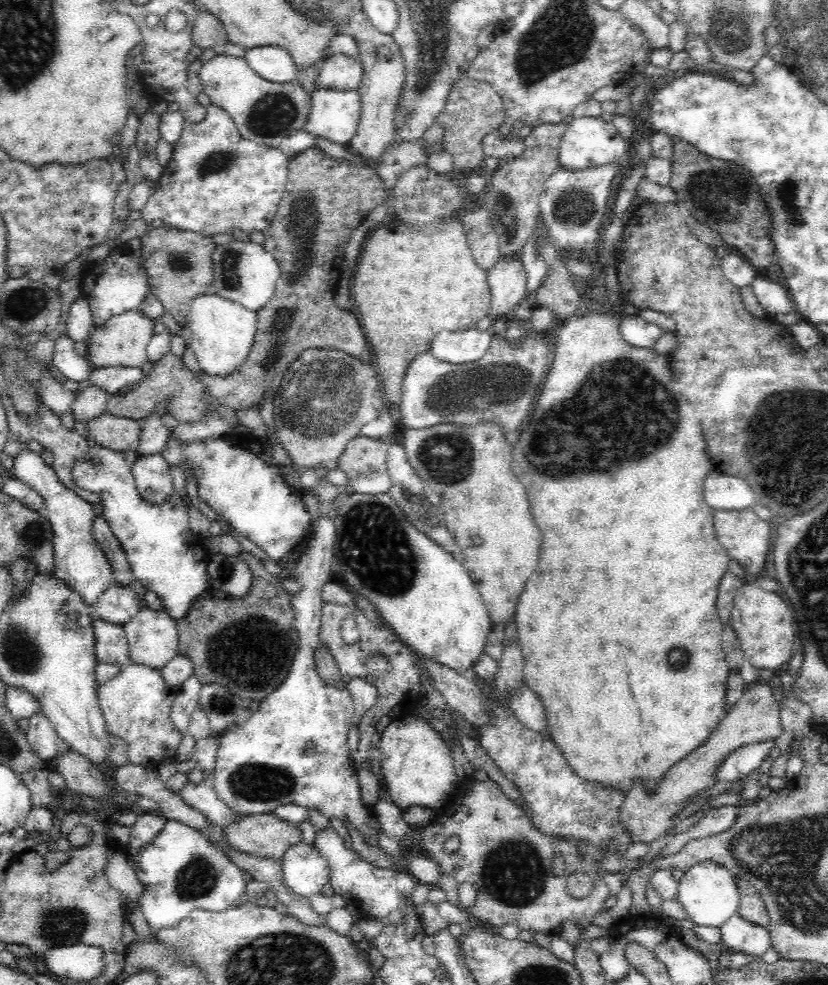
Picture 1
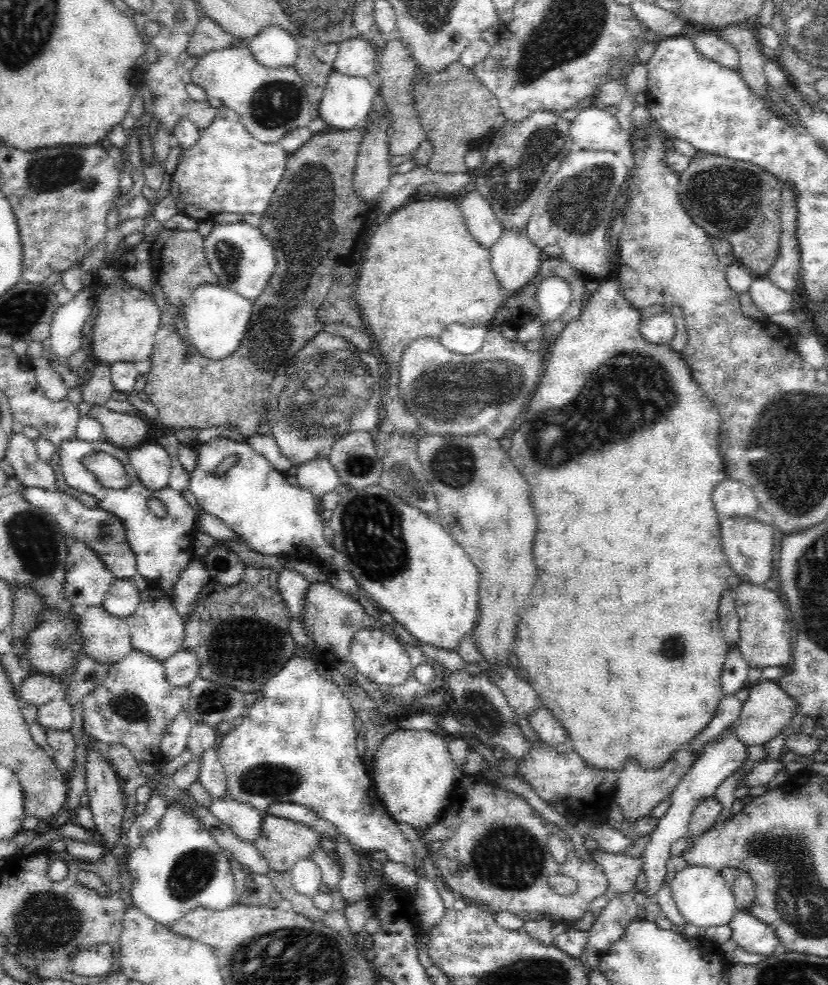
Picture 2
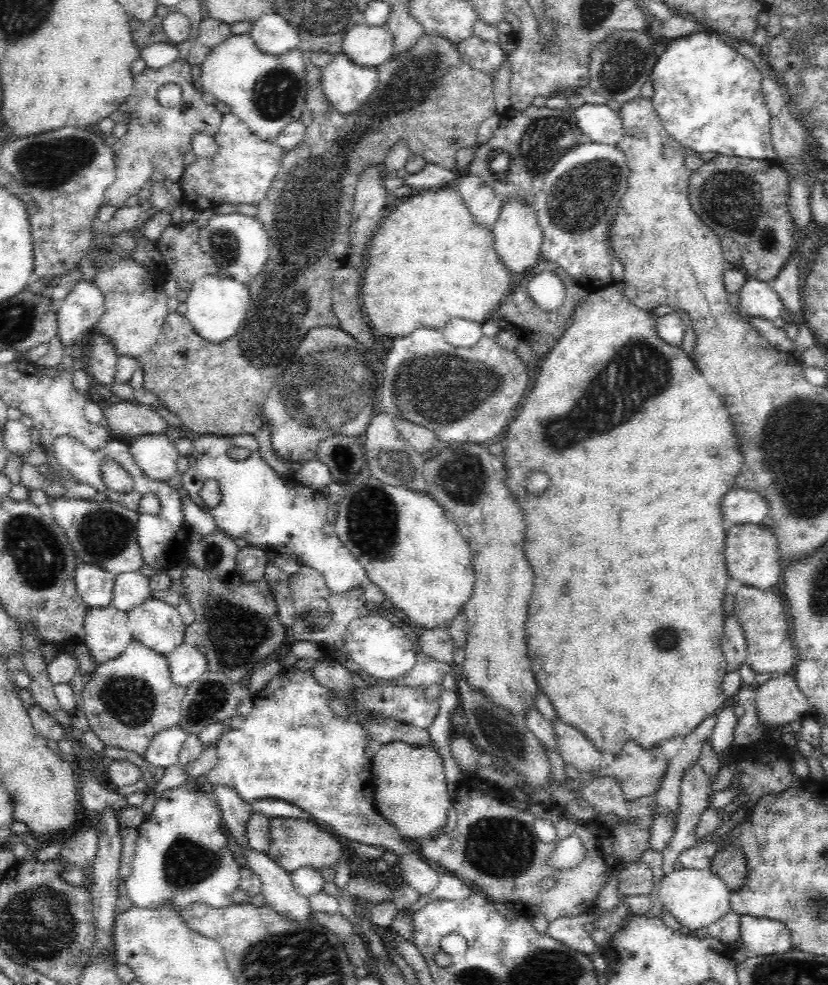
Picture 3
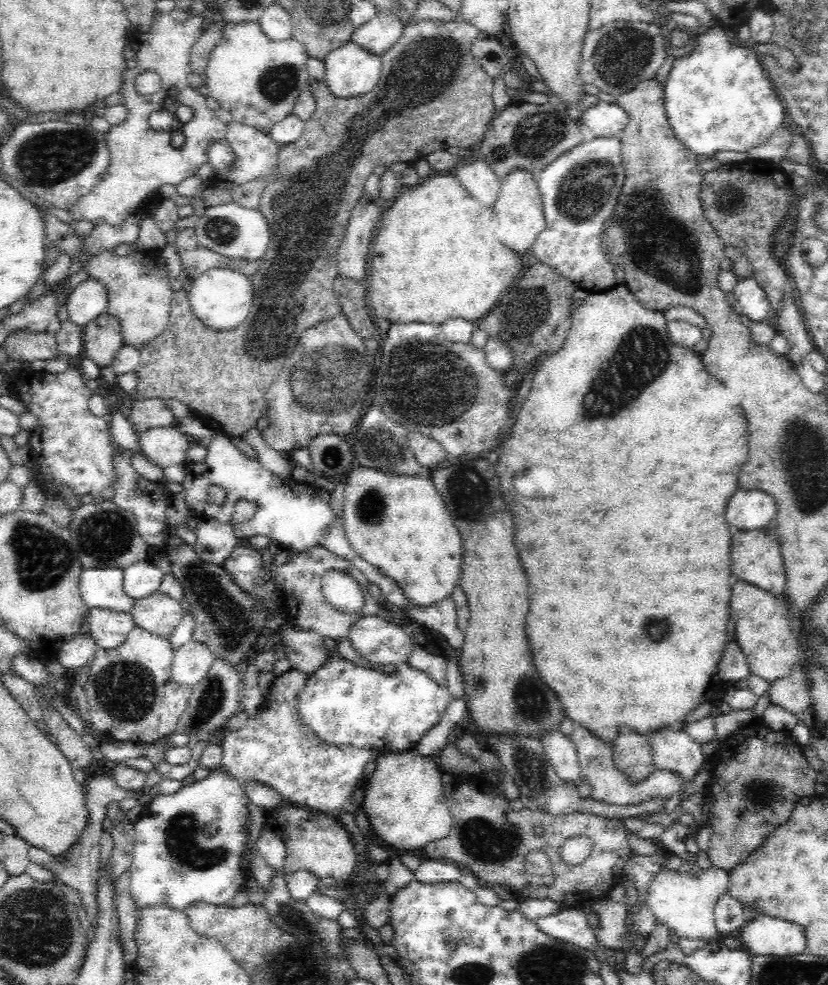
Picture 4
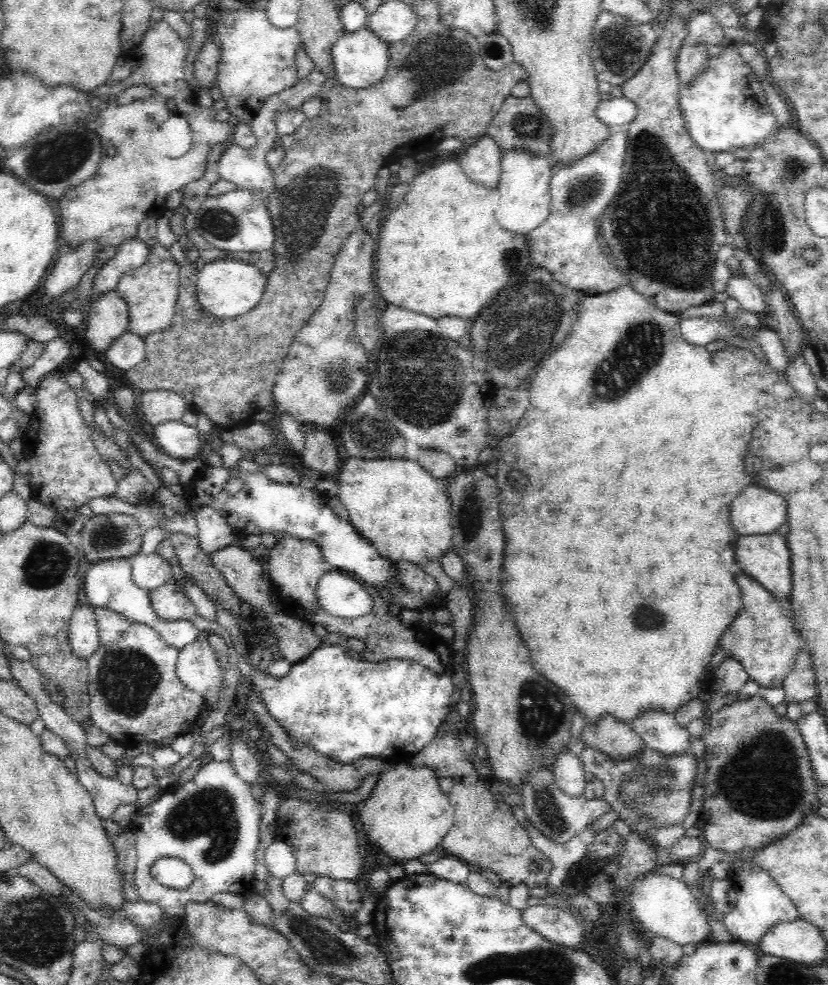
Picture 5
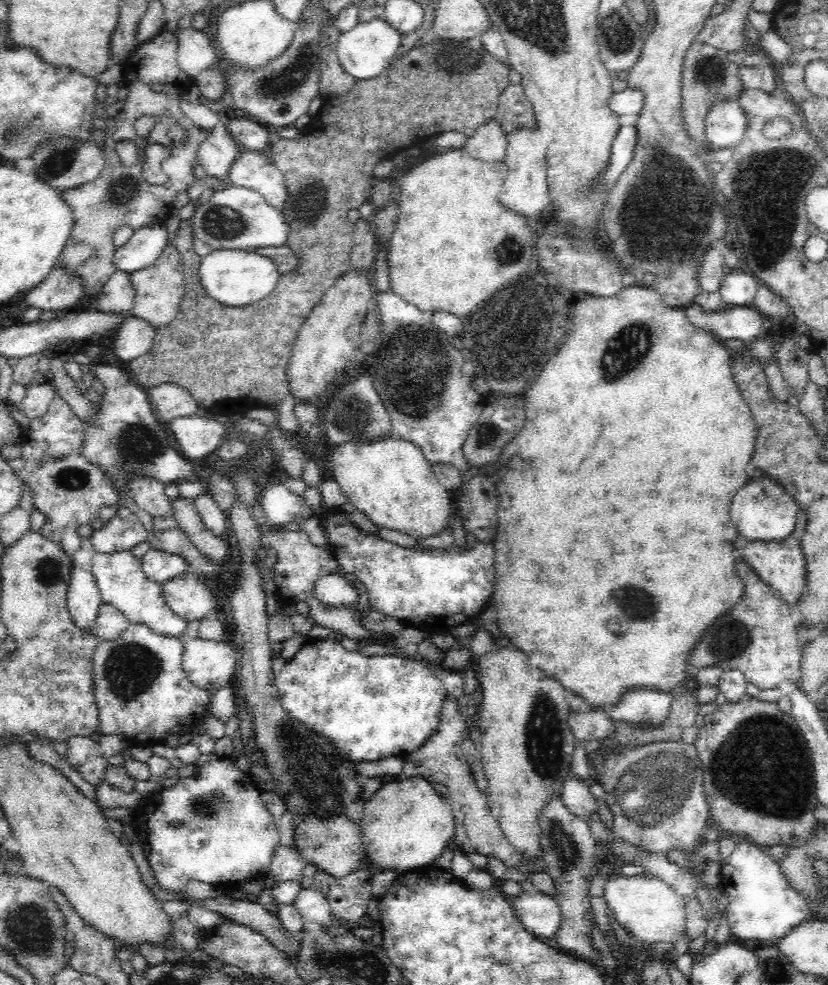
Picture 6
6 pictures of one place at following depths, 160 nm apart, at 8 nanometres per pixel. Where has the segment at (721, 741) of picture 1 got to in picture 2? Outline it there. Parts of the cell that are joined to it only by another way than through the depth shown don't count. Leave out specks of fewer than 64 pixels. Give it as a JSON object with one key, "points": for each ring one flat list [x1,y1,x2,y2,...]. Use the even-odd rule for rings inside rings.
{"points":[[764,680,754,683,749,692,749,697,744,704,742,716,736,724,732,724,738,738,745,744,759,744,772,740,783,729,792,726,793,719,797,716,798,702,784,693,780,685,774,680],[684,746,678,750,669,760,666,760,662,767,646,770,642,769,640,763,631,757,623,767,623,770,618,772,616,780,614,780,614,799,620,805,623,815,628,821,638,820,642,816,649,816,650,810,662,800,670,797,671,792,676,787,676,784,682,780,682,776,689,772,689,769,695,764,693,754]]}

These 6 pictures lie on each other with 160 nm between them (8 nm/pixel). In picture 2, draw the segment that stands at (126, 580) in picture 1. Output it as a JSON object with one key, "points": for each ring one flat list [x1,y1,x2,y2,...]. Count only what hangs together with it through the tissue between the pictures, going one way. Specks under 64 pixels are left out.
{"points":[[29,488,21,493,26,501,36,508,41,508,56,521,60,530,76,541,92,549,116,578,132,578,138,572,137,558,128,544,126,529,121,518,100,507,86,507,80,500,58,490]]}

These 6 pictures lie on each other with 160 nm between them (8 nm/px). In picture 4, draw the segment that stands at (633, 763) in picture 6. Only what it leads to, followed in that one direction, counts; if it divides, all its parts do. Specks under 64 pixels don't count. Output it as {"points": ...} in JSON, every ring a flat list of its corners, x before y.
{"points":[[575,724,571,741,575,744,581,774,592,789,591,797,616,806,636,806,653,798,668,800,674,794,680,793,685,780,679,774,668,770,657,769,646,780,632,782,624,773,618,771,613,764,613,754,610,744,592,735,588,729]]}

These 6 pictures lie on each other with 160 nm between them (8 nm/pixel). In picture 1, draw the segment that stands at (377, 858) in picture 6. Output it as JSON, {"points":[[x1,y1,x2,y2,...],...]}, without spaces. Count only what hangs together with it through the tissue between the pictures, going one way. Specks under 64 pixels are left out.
{"points":[[410,714,405,719,392,722,382,734,379,752,384,792,401,812,412,807,424,807,436,815,457,787,459,778,455,774,450,745,421,718]]}

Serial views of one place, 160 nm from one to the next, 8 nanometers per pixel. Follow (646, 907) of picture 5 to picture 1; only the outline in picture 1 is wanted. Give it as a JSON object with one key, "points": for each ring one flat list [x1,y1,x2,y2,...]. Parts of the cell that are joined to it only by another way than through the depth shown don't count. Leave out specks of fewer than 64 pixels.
{"points":[[704,861,688,868,677,882,676,898,686,911,686,918,695,925,721,927,738,910,738,885,734,874,714,861]]}

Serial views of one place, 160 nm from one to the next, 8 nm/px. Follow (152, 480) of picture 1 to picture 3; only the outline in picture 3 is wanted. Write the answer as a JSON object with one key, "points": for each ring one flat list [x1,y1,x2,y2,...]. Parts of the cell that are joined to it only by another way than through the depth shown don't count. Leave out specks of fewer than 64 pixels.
{"points":[[142,434,128,445,134,460,148,478,166,481,176,474,177,460,181,456,176,442,167,435]]}

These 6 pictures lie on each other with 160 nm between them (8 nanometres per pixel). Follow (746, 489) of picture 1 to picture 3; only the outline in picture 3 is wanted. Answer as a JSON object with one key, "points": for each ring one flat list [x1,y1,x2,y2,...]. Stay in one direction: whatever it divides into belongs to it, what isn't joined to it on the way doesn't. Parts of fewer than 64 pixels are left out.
{"points":[[734,488,722,500,724,526,732,528,743,524,762,524,769,515,769,504,756,492]]}

